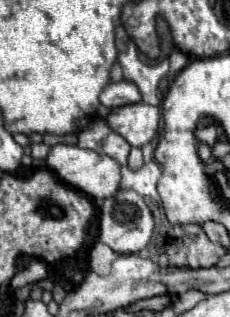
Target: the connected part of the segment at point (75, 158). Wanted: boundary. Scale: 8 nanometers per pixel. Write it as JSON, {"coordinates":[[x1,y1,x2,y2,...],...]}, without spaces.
{"coordinates":[[58,144,58,146,52,146,44,164,62,182,68,182,68,186,84,192,86,196,90,196,94,200,104,200,104,198,116,194,116,190,120,188,120,166,112,158,96,154,92,150,84,150,84,148,68,146,68,144]]}

